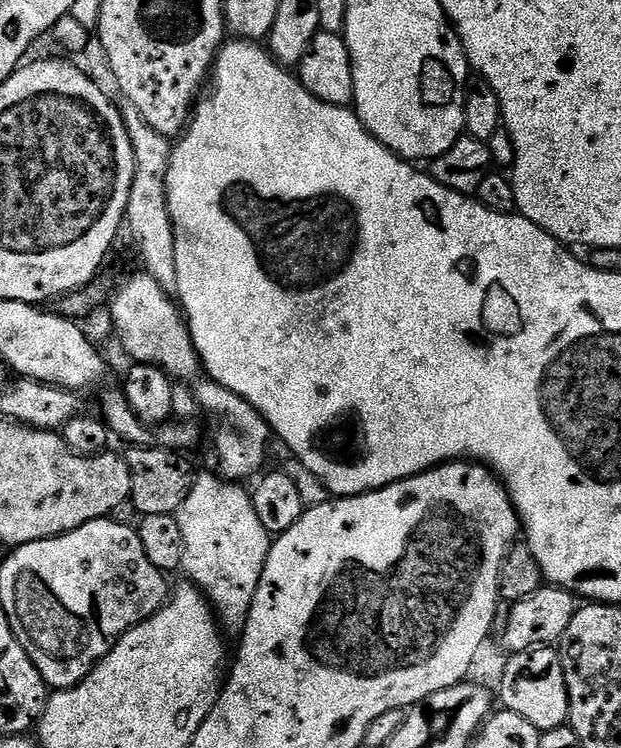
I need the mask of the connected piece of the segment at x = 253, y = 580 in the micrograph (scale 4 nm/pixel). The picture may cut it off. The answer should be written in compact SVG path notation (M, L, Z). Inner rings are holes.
M201 471L194 486L190 486L190 494L186 494L186 502L182 502L182 506L174 514L178 527L182 529L183 575L188 575L208 595L208 600L212 603L217 618L224 623L225 630L236 632L235 634L244 631L273 542L273 537L266 526L262 526L254 510L251 491L244 487L243 483L226 480L215 471Z

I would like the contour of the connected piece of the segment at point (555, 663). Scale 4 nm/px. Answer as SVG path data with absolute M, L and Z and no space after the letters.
M541 646L538 648L531 648L525 652L513 652L507 657L509 660L504 664L504 673L500 676L500 696L498 692L498 700L500 700L507 711L513 712L514 714L522 714L522 718L526 718L526 722L530 722L530 726L534 726L540 732L549 732L555 728L563 728L568 723L568 691L566 690L566 678L562 674L562 662L560 661L560 653L555 647L552 646Z

